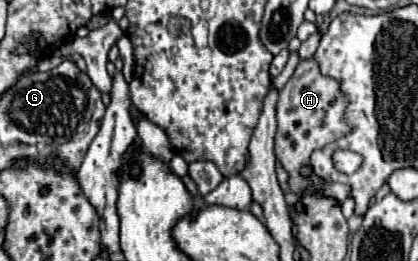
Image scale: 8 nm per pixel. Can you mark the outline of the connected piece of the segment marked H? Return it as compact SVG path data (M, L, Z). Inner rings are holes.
M314 59L300 61L290 81L280 89L280 97L276 103L278 131L276 131L274 151L290 175L288 183L292 191L302 193L306 187L306 179L300 177L298 169L308 163L310 153L348 133L348 127L342 119L344 109L346 109L346 99L340 95L338 83L328 77L322 77Z

